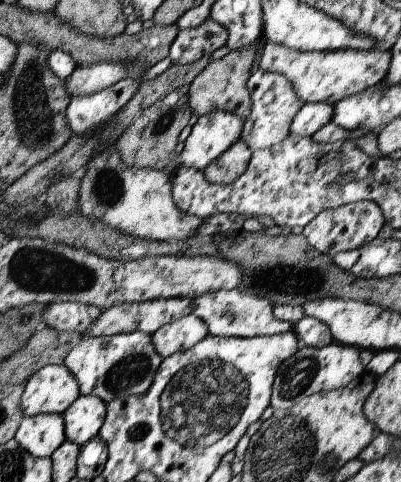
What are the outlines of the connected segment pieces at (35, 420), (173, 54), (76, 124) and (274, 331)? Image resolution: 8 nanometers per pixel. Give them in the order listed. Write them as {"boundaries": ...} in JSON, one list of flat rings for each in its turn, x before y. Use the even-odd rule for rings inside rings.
{"boundaries":[[[63,414,24,416,15,440,31,456,50,457,66,439]],[[209,17,197,28,180,30,170,46,168,58,172,64,191,64,224,47,228,38,226,28]],[[120,80,98,93,72,97,65,115,72,134,89,135,110,121,130,101,141,82]],[[239,289,211,291,196,298,192,297,191,315,201,319,209,335,218,337,262,337,275,336,292,330,292,324,280,321,273,314,272,304,266,299]]]}

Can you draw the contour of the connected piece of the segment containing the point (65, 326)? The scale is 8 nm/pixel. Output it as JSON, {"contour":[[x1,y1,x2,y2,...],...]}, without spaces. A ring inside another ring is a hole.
{"contour":[[71,301,50,303,43,315,42,327,56,331,75,331,84,334,85,329,99,318,102,310,93,305]]}

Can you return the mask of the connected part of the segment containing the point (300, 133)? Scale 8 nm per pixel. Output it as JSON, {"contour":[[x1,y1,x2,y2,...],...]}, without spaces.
{"contour":[[304,103,293,117,289,132,296,138,312,137,331,122,333,106,323,103]]}

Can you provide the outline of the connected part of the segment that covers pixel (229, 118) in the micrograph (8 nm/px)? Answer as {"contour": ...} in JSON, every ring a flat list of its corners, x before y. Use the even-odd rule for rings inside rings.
{"contour":[[213,111,199,117,177,162,181,167,204,171,241,139,242,130,243,120,232,112]]}

